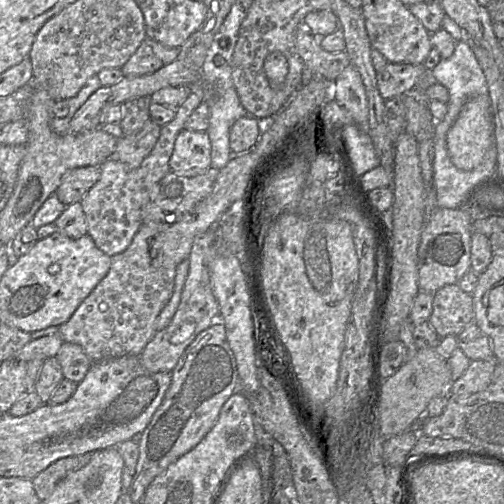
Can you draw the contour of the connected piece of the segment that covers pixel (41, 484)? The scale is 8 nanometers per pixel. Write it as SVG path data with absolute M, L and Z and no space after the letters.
M84 454L60 459L38 474L33 479L33 486L39 499L41 501L47 499L63 478L84 467L91 456L91 454Z

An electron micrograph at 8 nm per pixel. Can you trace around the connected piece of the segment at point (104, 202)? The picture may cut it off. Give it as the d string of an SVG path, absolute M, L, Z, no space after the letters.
M192 87L191 94L177 108L174 119L161 128L155 147L138 168L130 169L114 158L109 158L100 165L101 176L82 198L81 205L87 221L87 234L105 254L113 257L132 242L142 225L143 208L157 196L160 181L171 171L169 161L177 136L184 129L189 116L203 102L203 91Z

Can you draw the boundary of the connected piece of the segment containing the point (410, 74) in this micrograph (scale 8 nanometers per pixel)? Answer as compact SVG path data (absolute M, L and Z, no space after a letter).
M387 63L382 72L377 73L377 85L384 100L404 97L404 93L414 89L426 69L422 65Z

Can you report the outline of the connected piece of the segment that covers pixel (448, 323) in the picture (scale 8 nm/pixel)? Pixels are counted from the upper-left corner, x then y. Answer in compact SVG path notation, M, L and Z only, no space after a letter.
M458 284L445 285L433 294L432 312L429 324L440 338L458 335L474 320L472 294L464 292Z

